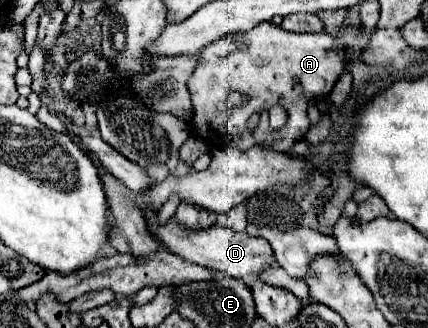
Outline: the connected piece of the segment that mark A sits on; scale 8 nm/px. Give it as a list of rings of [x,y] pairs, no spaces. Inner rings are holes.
[[[271,22],[258,24],[257,28],[248,31],[247,34],[241,36],[225,36],[221,40],[215,40],[213,44],[209,44],[209,48],[205,48],[199,54],[199,66],[193,72],[191,80],[189,80],[189,92],[191,92],[191,100],[193,100],[193,122],[195,122],[195,130],[197,136],[201,136],[205,142],[209,144],[237,144],[241,150],[247,150],[253,144],[273,144],[275,142],[275,150],[277,152],[289,152],[291,146],[297,140],[303,140],[309,130],[309,121],[305,121],[305,110],[307,104],[317,98],[317,96],[327,96],[331,92],[331,88],[335,86],[335,82],[339,80],[339,76],[343,72],[347,72],[349,62],[347,62],[347,46],[343,46],[337,38],[333,38],[327,32],[319,32],[319,34],[295,34],[295,32],[287,32],[281,26],[275,26]],[[231,90],[237,90],[241,94],[247,96],[247,102],[243,104],[243,108],[231,110],[225,106],[225,98]],[[271,106],[283,106],[289,112],[289,126],[277,130],[269,128],[269,108]],[[251,114],[259,114],[259,126],[255,128],[255,132],[249,134],[247,130],[247,120]]]

